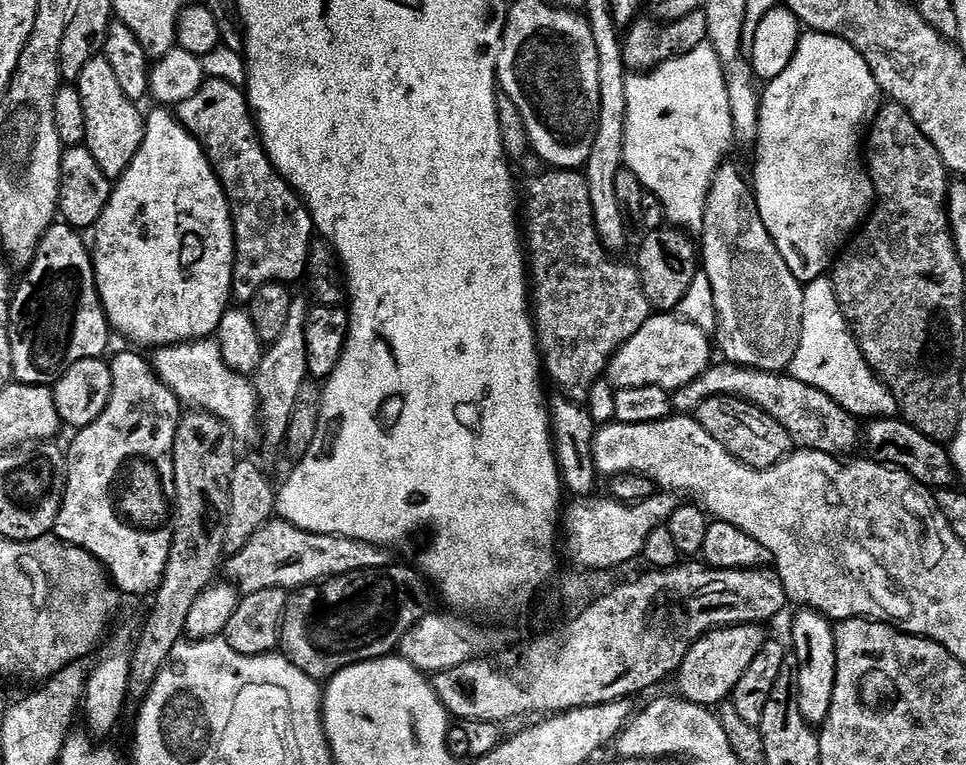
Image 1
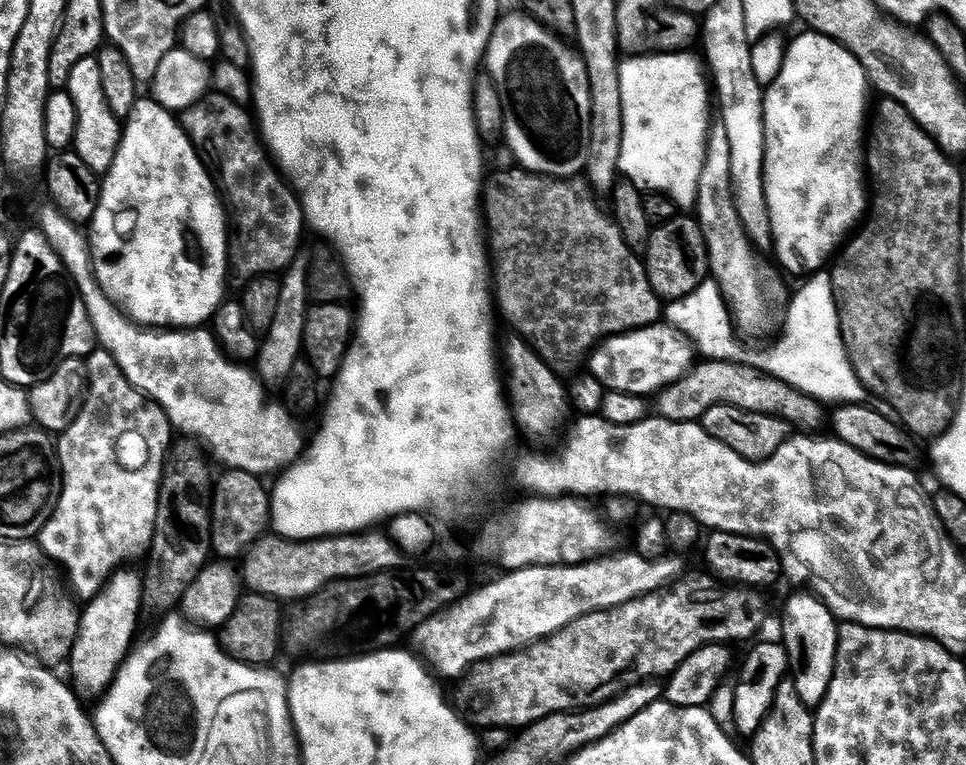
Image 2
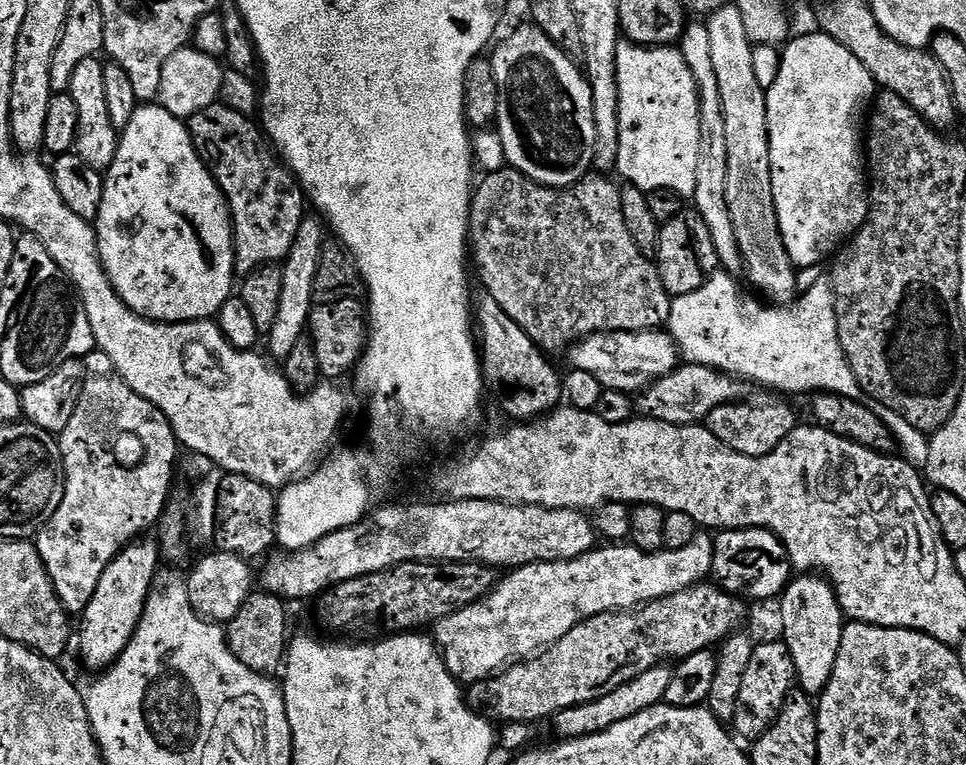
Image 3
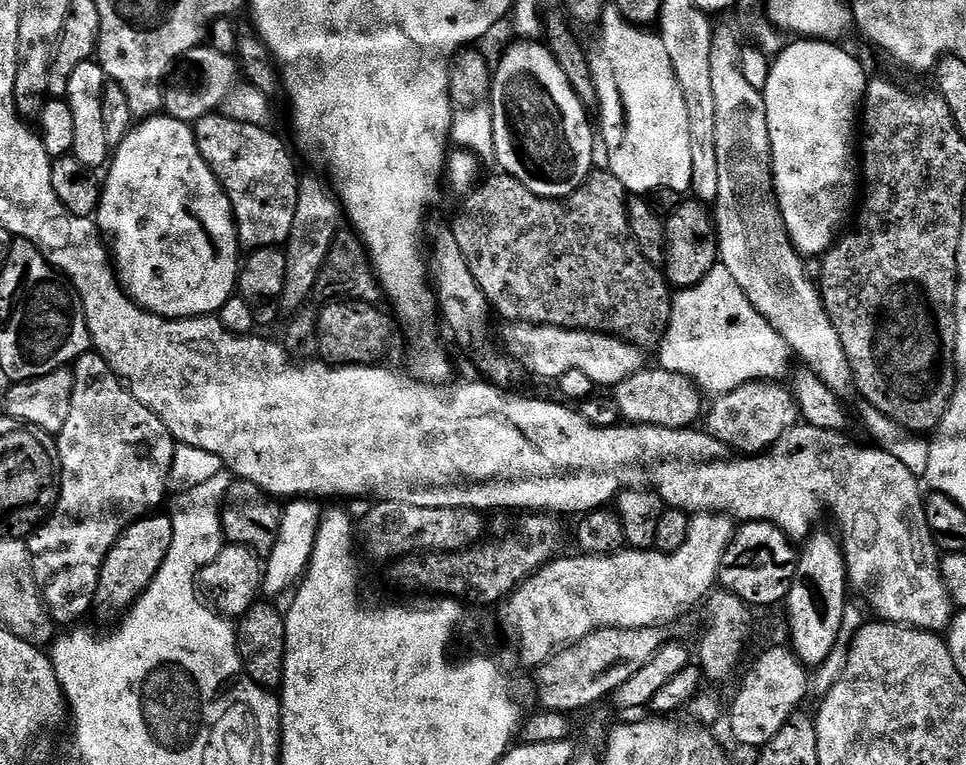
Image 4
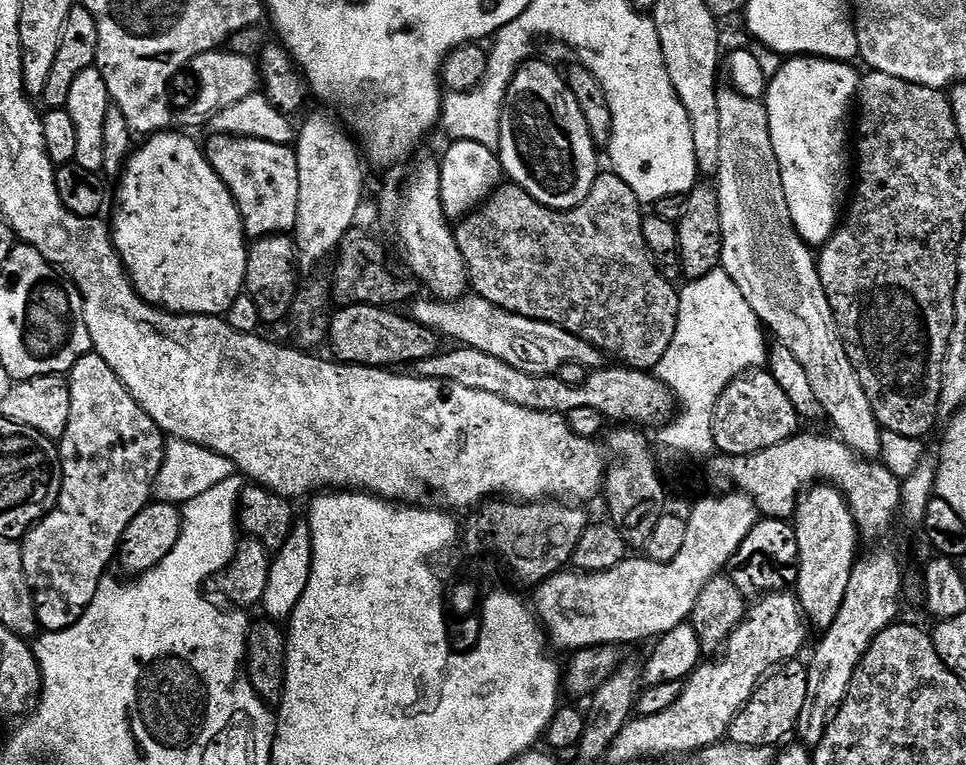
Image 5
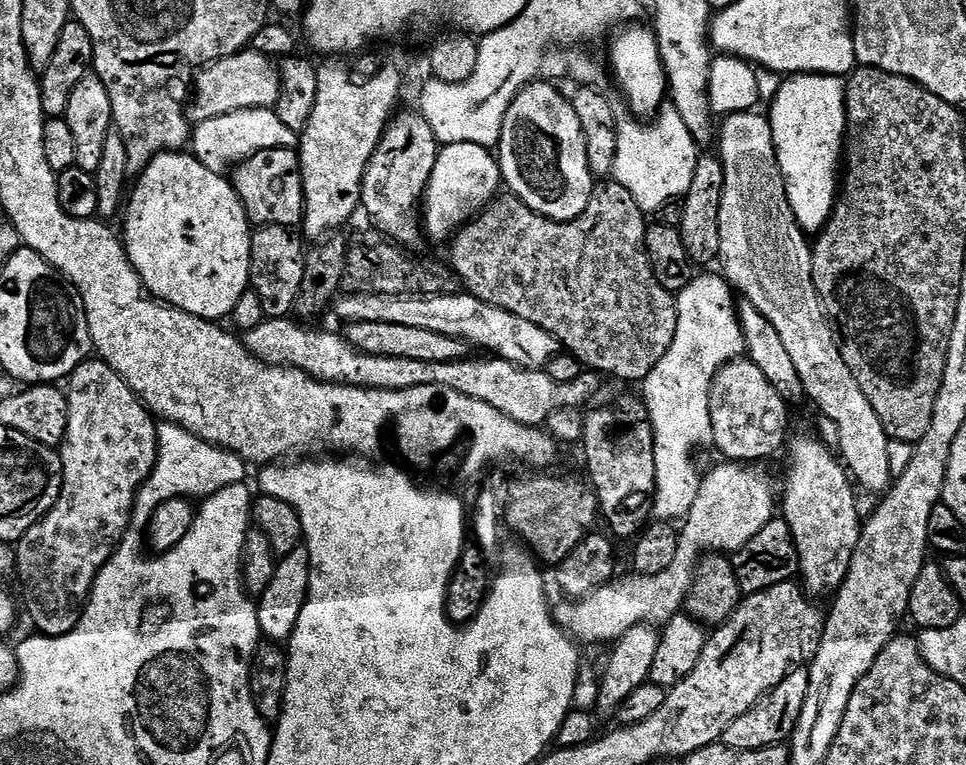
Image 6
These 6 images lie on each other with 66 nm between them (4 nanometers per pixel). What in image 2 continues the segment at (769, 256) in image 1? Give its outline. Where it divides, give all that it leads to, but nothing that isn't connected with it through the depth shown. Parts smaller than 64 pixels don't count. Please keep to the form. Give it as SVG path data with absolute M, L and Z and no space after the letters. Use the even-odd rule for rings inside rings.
M721 126L713 127L708 135L706 162L702 166L702 178L698 178L698 186L700 195L696 197L694 212L706 238L711 279L720 287L732 316L744 316L738 320L739 327L741 324L746 331L756 336L768 336L776 327L781 327L790 303L790 292L784 289L785 277L759 256L761 253L739 217L732 191L730 141Z

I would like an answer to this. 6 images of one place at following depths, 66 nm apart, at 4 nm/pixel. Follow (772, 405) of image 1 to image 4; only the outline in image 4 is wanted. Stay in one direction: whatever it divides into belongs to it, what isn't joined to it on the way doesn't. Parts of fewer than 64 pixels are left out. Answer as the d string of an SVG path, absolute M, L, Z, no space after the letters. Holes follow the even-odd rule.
M645 366L635 372L626 382L616 385L614 403L621 417L629 425L645 424L655 428L675 428L688 430L693 427L696 419L701 419L700 400L702 393L691 380L674 374L659 366Z

